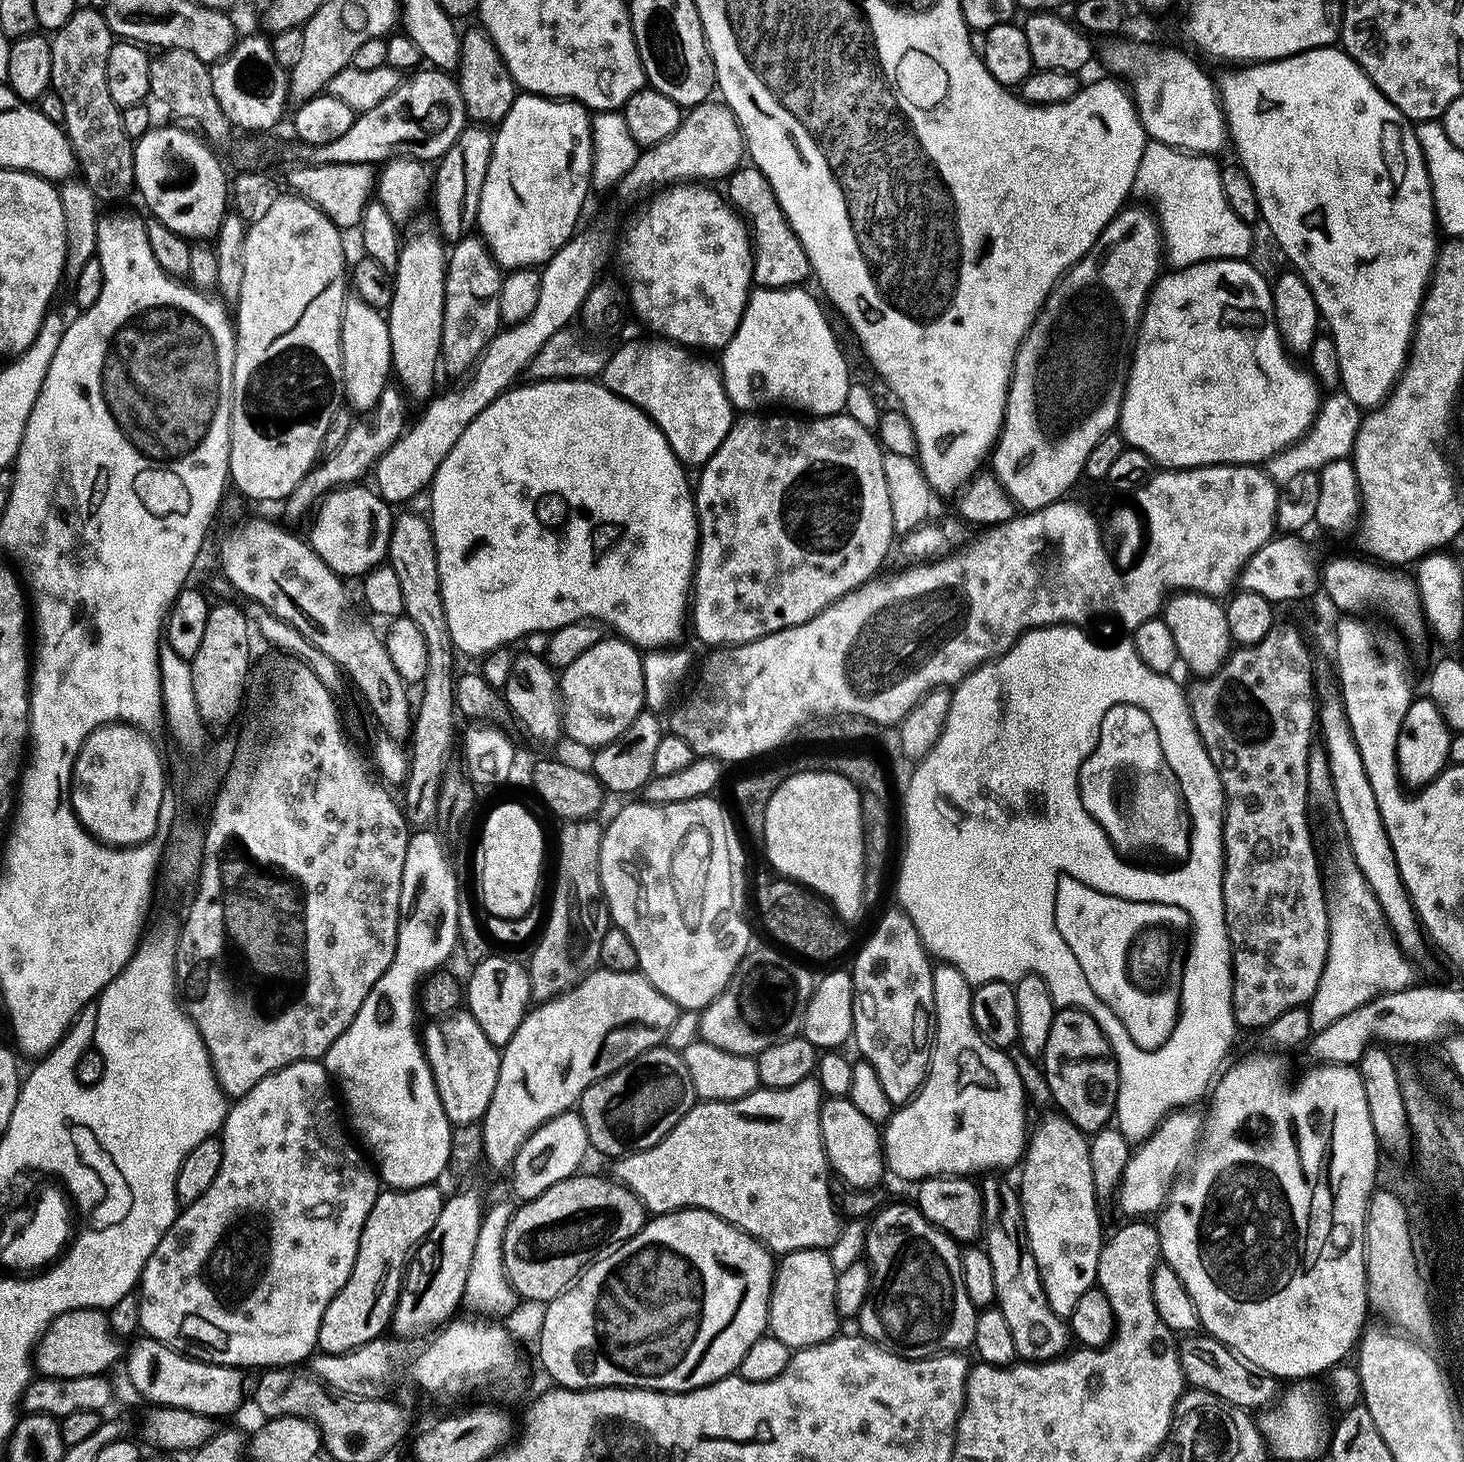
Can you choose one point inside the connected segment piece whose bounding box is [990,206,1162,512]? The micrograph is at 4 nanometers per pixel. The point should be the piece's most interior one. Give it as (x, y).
(1067, 388)

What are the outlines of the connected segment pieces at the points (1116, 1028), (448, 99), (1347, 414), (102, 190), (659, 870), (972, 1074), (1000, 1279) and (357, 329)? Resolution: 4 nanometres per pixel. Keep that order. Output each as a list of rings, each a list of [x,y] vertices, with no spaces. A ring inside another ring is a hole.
[[[1066,624],[1033,628],[1024,633],[1009,652],[981,664],[955,685],[946,726],[938,738],[935,751],[950,751],[952,736],[956,736],[956,776],[940,769],[935,751],[926,754],[916,764],[914,778],[910,778],[910,786],[902,794],[904,857],[900,860],[896,896],[900,899],[899,907],[914,922],[925,949],[937,961],[945,960],[950,967],[957,968],[969,980],[969,985],[995,980],[1015,982],[1029,974],[1040,976],[1046,982],[1057,1007],[1080,1008],[1096,1019],[1108,1040],[1108,1047],[1120,1075],[1114,1124],[1129,1145],[1135,1146],[1141,1144],[1168,1113],[1195,1105],[1195,1100],[1204,1091],[1209,1091],[1217,1075],[1216,1067],[1223,1062],[1224,1055],[1231,1050],[1232,1043],[1236,1040],[1238,1025],[1232,1009],[1232,944],[1228,940],[1228,927],[1224,917],[1224,864],[1216,864],[1216,852],[1212,852],[1212,844],[1200,844],[1200,856],[1204,856],[1204,864],[1196,864],[1200,856],[1188,853],[1189,822],[1182,822],[1176,804],[1170,802],[1170,806],[1166,806],[1164,810],[1156,808],[1156,816],[1152,820],[1146,816],[1146,800],[1140,800],[1144,798],[1144,790],[1130,790],[1130,776],[1124,776],[1124,768],[1130,768],[1130,764],[1126,764],[1128,730],[1134,720],[1138,722],[1144,716],[1140,716],[1140,712],[1132,712],[1132,708],[1128,708],[1128,712],[1116,712],[1116,704],[1112,704],[1112,700],[1142,704],[1150,710],[1152,716],[1170,716],[1170,730],[1186,730],[1186,744],[1192,744],[1192,756],[1196,756],[1196,760],[1204,764],[1208,780],[1219,780],[1219,774],[1216,766],[1211,764],[1195,722],[1192,721],[1182,684],[1180,686],[1178,681],[1171,680],[1171,675],[1150,670],[1150,666],[1146,666],[1138,658],[1131,643],[1124,642],[1113,648],[1103,648],[1102,645],[1095,644],[1084,631],[1083,627]],[[1071,700],[1071,712],[1058,710],[1059,704],[1068,704]]]
[[[424,66],[401,79],[400,85],[386,98],[382,98],[378,106],[359,113],[347,136],[315,147],[299,145],[298,154],[301,161],[316,166],[328,163],[376,166],[393,157],[436,162],[450,150],[468,123],[468,111],[462,102],[459,83],[447,71]]]
[[[1344,391],[1329,393],[1321,401],[1316,422],[1307,435],[1267,461],[1268,476],[1278,486],[1287,486],[1295,475],[1316,472],[1332,461],[1347,459],[1353,450],[1363,417],[1362,410]]]
[[[77,7],[76,12],[60,29],[50,36],[50,88],[62,100],[63,127],[71,142],[81,177],[99,201],[104,202],[113,190],[133,185],[134,142],[122,126],[122,110],[110,95],[106,66],[114,37],[108,19],[97,8]]]
[[[707,795],[673,804],[628,804],[606,824],[600,851],[600,887],[606,901],[607,915],[608,912],[612,915],[611,923],[621,928],[630,942],[634,942],[640,963],[639,971],[680,1010],[703,1010],[728,985],[740,961],[732,944],[712,952],[712,948],[704,948],[704,944],[700,944],[700,940],[696,940],[696,936],[684,928],[684,920],[680,920],[680,908],[676,908],[676,896],[672,896],[672,884],[668,884],[668,856],[672,856],[672,848],[680,844],[684,828],[692,828],[692,824],[704,824],[704,828],[712,828],[712,840],[716,840],[716,848],[720,848],[720,816],[725,809],[712,799],[716,798]]]
[[[978,1034],[972,1036],[952,1036],[948,1044],[937,1043],[932,1049],[932,1060],[928,1064],[928,1076],[924,1079],[924,1085],[920,1091],[906,1104],[901,1104],[893,1111],[888,1123],[882,1128],[882,1147],[884,1149],[884,1163],[887,1171],[904,1180],[919,1182],[927,1180],[929,1176],[962,1176],[976,1174],[979,1168],[984,1170],[1000,1170],[996,1168],[1008,1168],[1011,1164],[1019,1165],[1026,1151],[1026,1128],[1024,1132],[1024,1084],[1020,1081],[1020,1072],[1016,1069],[1014,1061],[1008,1057],[1009,1053],[1003,1048],[994,1048],[987,1044]]]
[[[988,1174],[985,1180],[982,1180],[982,1195],[984,1197],[984,1226],[982,1229],[982,1247],[990,1254],[990,1262],[994,1265],[994,1286],[996,1287],[996,1304],[1000,1309],[1002,1318],[1006,1318],[1006,1322],[1010,1325],[1010,1334],[1014,1337],[1014,1346],[1016,1347],[1017,1357],[1023,1358],[1028,1362],[1039,1362],[1042,1360],[1054,1360],[1058,1356],[1063,1356],[1069,1351],[1070,1345],[1070,1328],[1066,1323],[1065,1317],[1054,1314],[1054,1310],[1049,1306],[1048,1299],[1044,1293],[1044,1283],[1040,1280],[1040,1271],[1034,1262],[1034,1254],[1028,1245],[1028,1235],[1026,1234],[1026,1218],[1022,1214],[1022,1206],[1020,1205],[1020,1198],[1015,1187],[1012,1188],[1004,1180],[999,1180],[999,1175]]]
[[[355,294],[349,295],[344,302],[340,323],[340,353],[344,363],[344,394],[347,403],[357,413],[368,413],[378,403],[379,396],[390,384],[393,375],[390,330],[385,313],[362,302],[362,298]]]

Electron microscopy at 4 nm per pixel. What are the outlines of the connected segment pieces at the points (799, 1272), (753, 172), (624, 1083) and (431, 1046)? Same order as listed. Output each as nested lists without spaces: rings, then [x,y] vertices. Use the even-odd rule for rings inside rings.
[[[803,1248],[797,1252],[783,1253],[783,1255],[779,1257],[778,1263],[775,1265],[774,1275],[772,1278],[772,1301],[768,1307],[768,1327],[771,1335],[776,1336],[791,1350],[809,1348],[815,1344],[824,1344],[826,1341],[832,1339],[833,1336],[837,1335],[839,1328],[836,1327],[842,1323],[841,1317],[838,1315],[836,1310],[836,1277],[838,1275],[838,1268],[837,1265],[832,1265],[832,1260],[828,1255],[829,1253],[823,1248]]]
[[[741,166],[727,181],[727,199],[733,208],[744,217],[749,229],[754,251],[752,254],[752,283],[756,288],[794,288],[809,279],[812,267],[806,250],[794,234],[778,198],[762,170],[755,166]]]
[[[657,1046],[654,1048],[647,1048],[641,1056],[631,1060],[629,1064],[624,1064],[616,1072],[611,1072],[609,1076],[604,1076],[600,1080],[596,1080],[587,1088],[585,1092],[580,1095],[578,1101],[578,1114],[582,1118],[582,1122],[586,1126],[586,1134],[588,1135],[589,1145],[593,1149],[596,1148],[604,1156],[612,1156],[611,1158],[619,1158],[621,1156],[629,1156],[632,1152],[641,1152],[650,1146],[654,1146],[660,1141],[663,1136],[670,1131],[670,1129],[685,1116],[693,1106],[698,1103],[696,1098],[696,1091],[694,1090],[694,1082],[690,1082],[690,1070],[686,1070],[686,1062],[683,1055],[679,1051],[676,1052],[672,1048],[664,1048],[665,1046]]]
[[[457,1011],[429,1024],[422,1032],[422,1047],[446,1118],[454,1126],[483,1121],[498,1082],[501,1049],[486,1038],[482,1026],[467,1011]]]

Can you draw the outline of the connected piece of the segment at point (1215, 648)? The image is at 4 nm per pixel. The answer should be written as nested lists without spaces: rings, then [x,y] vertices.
[[[1181,592],[1173,595],[1162,609],[1162,619],[1166,626],[1170,626],[1170,634],[1174,634],[1174,646],[1180,660],[1193,672],[1193,677],[1215,675],[1234,648],[1224,609],[1225,605],[1219,599],[1203,596],[1201,592]]]

